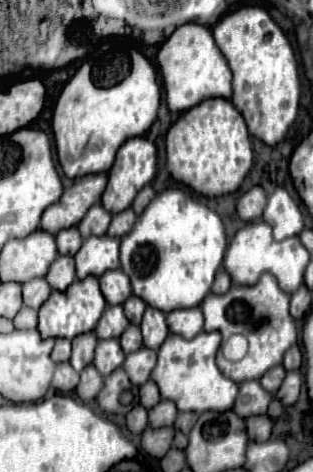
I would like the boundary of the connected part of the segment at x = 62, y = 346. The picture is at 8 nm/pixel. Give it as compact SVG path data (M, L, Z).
M56 339L54 351L52 351L52 359L56 363L62 363L62 361L70 359L70 339Z

